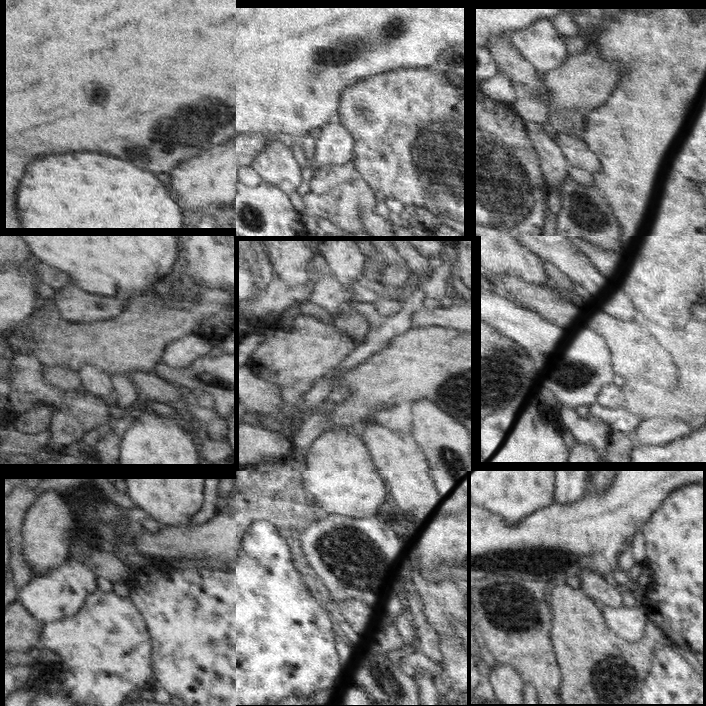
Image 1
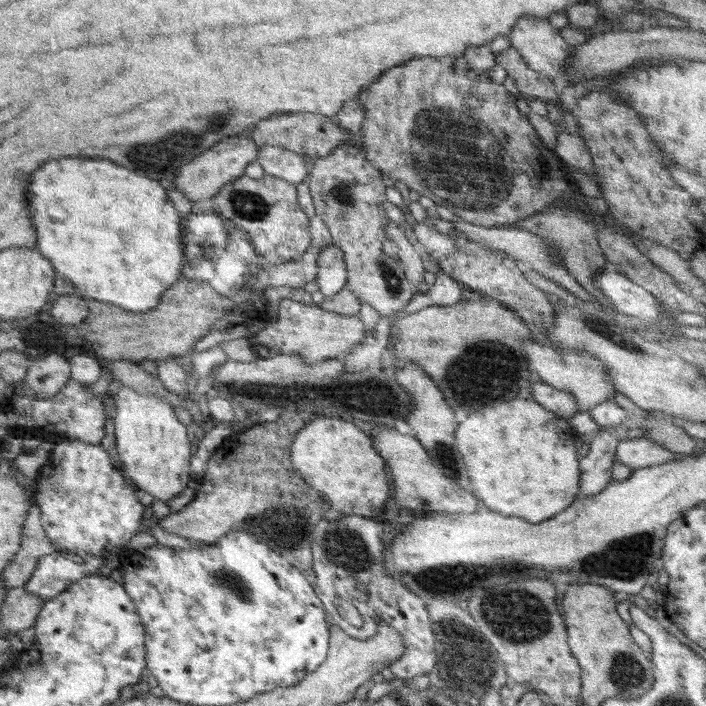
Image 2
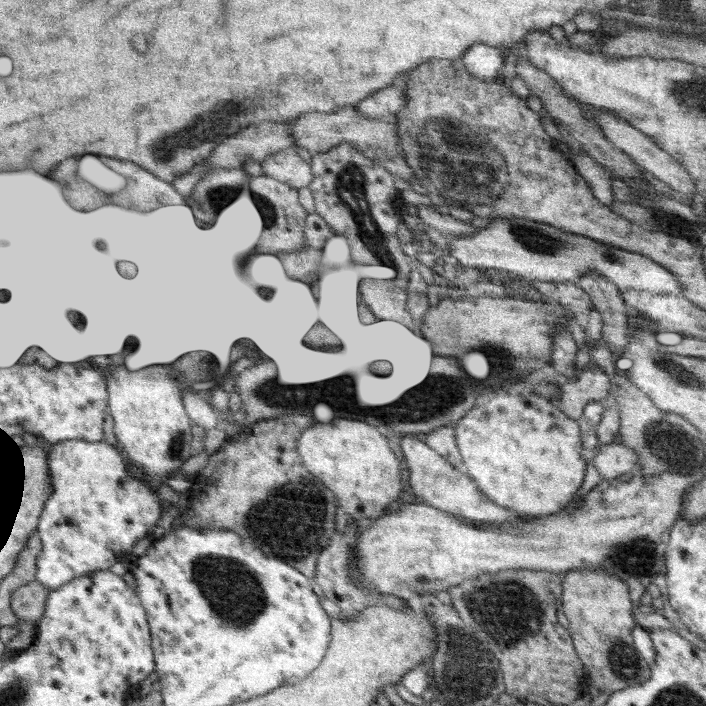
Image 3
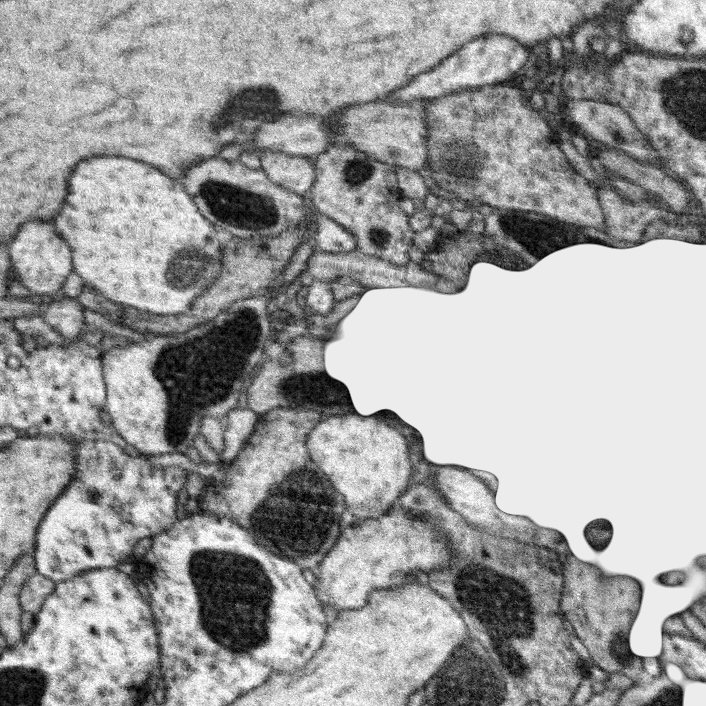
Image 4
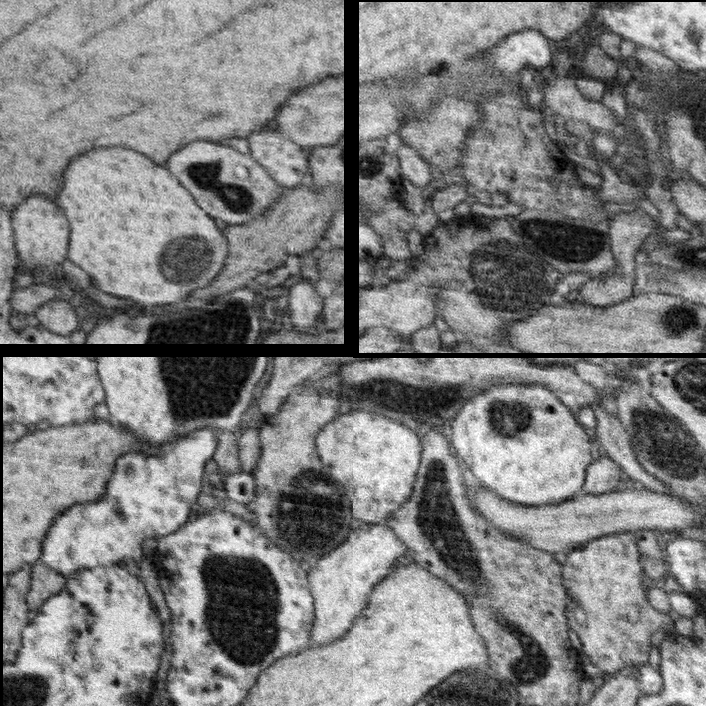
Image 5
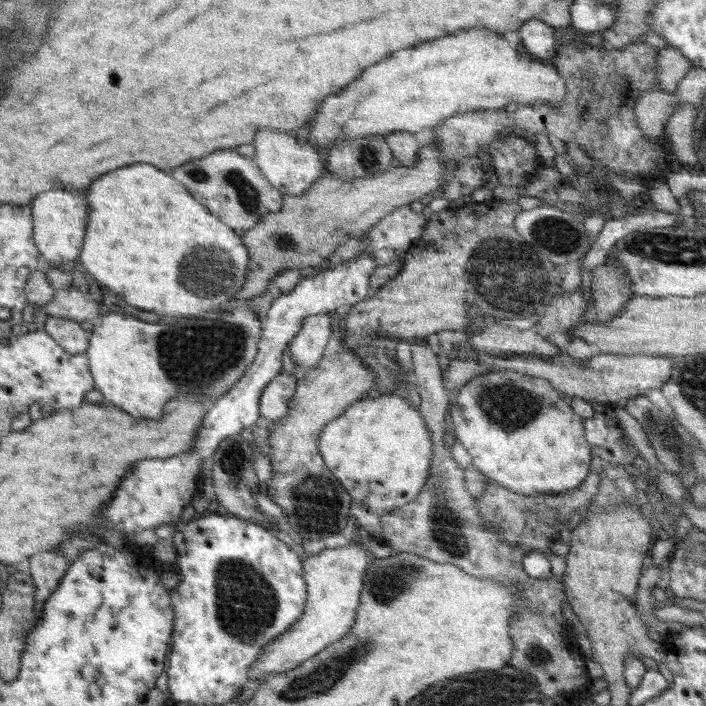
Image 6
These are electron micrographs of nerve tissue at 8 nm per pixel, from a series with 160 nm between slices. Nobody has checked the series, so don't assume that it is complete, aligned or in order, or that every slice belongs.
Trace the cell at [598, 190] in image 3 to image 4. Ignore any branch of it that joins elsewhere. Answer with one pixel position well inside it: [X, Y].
[626, 222]

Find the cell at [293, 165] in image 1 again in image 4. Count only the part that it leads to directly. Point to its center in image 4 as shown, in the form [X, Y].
[295, 173]

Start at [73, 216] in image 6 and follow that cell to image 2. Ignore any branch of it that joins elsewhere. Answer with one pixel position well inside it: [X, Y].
[21, 281]

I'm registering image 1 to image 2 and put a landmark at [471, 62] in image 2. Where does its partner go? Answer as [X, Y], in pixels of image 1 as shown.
[483, 75]

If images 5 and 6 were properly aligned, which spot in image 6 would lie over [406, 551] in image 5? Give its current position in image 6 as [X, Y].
[406, 547]

